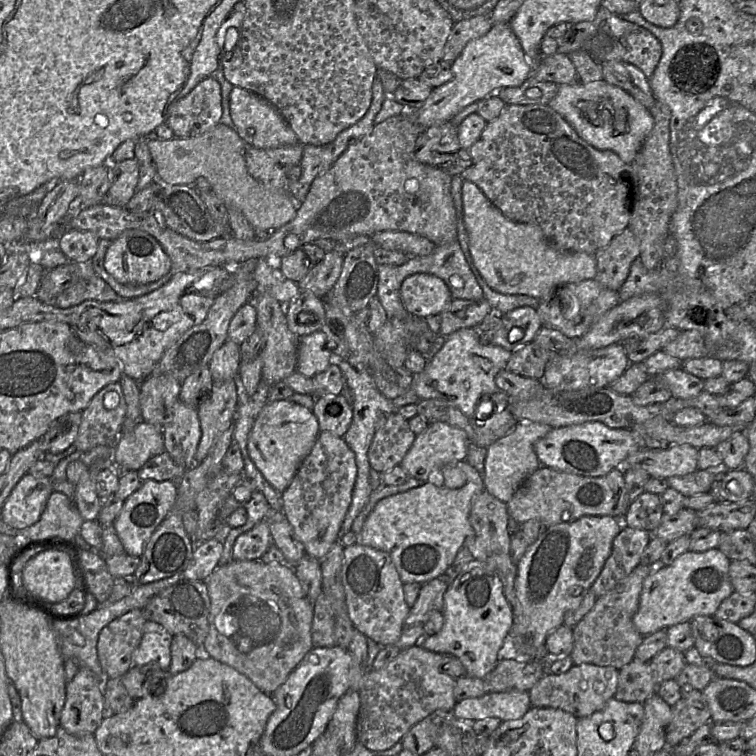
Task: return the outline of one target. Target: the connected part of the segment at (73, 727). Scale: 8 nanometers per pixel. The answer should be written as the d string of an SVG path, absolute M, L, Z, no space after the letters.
M80 667L73 679L66 683L66 699L60 716L60 725L75 735L93 734L104 719L102 681L91 670Z

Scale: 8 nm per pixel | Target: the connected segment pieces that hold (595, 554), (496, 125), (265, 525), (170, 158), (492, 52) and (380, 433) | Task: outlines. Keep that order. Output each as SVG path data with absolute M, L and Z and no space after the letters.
M582 516L573 522L547 527L528 547L517 564L515 580L517 600L509 638L530 637L534 646L543 646L547 636L563 624L565 615L581 604L610 556L613 540L622 527L621 519L611 516Z
M507 105L497 118L487 122L480 138L469 148L469 152L472 157L472 164L461 173L462 178L476 184L506 218L519 223L539 226L547 240L560 251L585 252L594 255L605 248L617 234L629 225L635 199L635 184L631 164L625 163L610 150L599 150L591 146L577 134L559 113L548 105Z
M262 520L251 530L237 537L231 559L234 561L260 560L272 544L269 523L267 520Z
M218 123L209 131L192 138L141 138L147 142L161 183L194 185L200 177L207 179L212 192L226 208L240 211L254 231L276 230L290 222L297 213L298 204L287 190L267 186L253 178L246 166L246 143L235 130L224 124Z
M494 24L488 33L471 40L452 63L453 79L433 88L427 100L418 108L407 108L409 118L427 129L449 122L465 107L480 101L492 91L522 85L532 75L532 65L527 60L517 36L509 24Z
M397 412L380 421L368 450L371 469L384 473L400 465L416 435Z

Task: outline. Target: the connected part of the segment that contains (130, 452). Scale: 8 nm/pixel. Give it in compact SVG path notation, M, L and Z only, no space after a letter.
M142 421L128 432L121 430L114 450L114 462L138 471L149 459L164 451L162 429Z

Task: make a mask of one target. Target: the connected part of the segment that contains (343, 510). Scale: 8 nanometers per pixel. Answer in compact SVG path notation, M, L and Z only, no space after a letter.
M320 431L290 485L281 493L282 512L302 542L306 554L321 561L338 541L338 534L351 504L357 477L355 453L342 437Z

